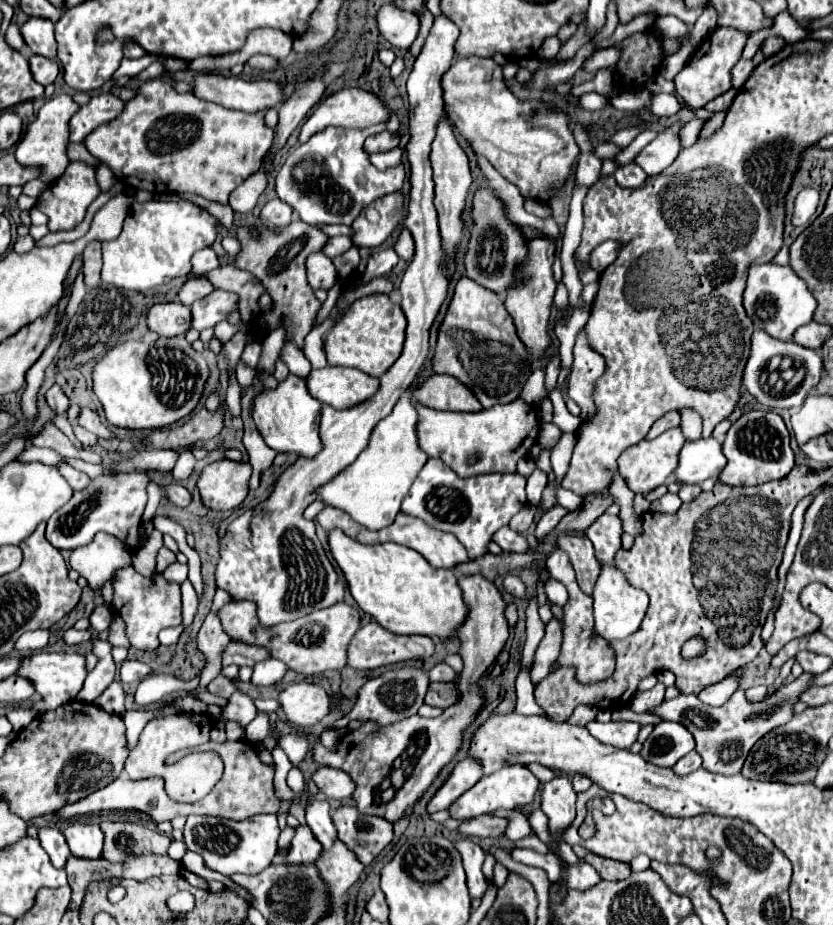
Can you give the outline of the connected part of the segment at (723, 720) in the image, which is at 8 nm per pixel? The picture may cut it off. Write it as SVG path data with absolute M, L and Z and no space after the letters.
M802 674L792 684L782 686L776 694L772 694L768 700L750 704L742 690L736 690L730 700L718 708L706 706L698 700L698 696L680 694L674 700L664 700L660 706L652 708L650 714L658 714L664 720L674 720L684 724L694 740L696 740L696 752L702 756L702 768L716 772L716 774L740 774L742 764L750 752L750 748L760 740L766 732L774 730L776 726L786 724L792 718L792 706L798 702L798 694L802 694L808 688L812 674Z

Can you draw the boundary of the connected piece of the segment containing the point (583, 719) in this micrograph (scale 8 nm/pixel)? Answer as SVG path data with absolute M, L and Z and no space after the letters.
M580 706L580 708L576 708L576 710L572 712L572 716L568 718L568 724L584 726L586 722L594 720L594 716L596 716L596 708L592 708L592 706Z

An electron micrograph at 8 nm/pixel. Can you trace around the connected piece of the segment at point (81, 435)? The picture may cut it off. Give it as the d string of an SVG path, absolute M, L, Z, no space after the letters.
M74 424L74 436L78 438L78 442L80 442L82 446L92 446L92 444L96 444L96 442L98 442L98 438L96 438L92 432L88 432L88 430L80 428L78 424Z

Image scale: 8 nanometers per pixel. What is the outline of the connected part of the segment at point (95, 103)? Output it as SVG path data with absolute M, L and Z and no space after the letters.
M98 94L82 106L70 120L70 142L84 142L88 132L94 132L100 124L108 124L124 110L124 102L114 94Z

